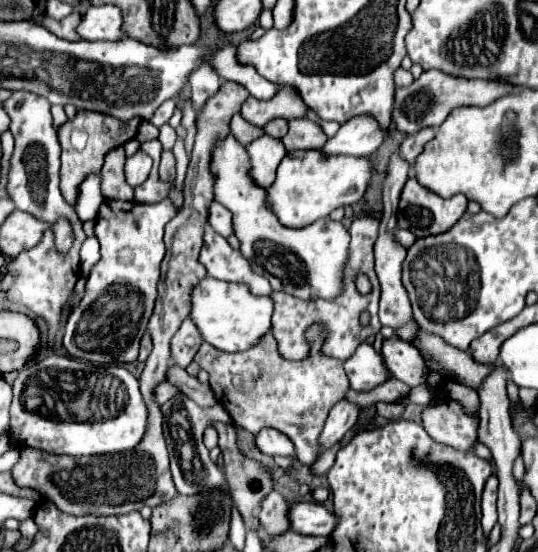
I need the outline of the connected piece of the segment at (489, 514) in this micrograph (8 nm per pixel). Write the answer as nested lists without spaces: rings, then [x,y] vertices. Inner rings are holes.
[[[488,479],[486,489],[482,491],[482,529],[484,529],[486,535],[492,531],[492,527],[498,521],[496,491],[498,491],[498,479]]]

